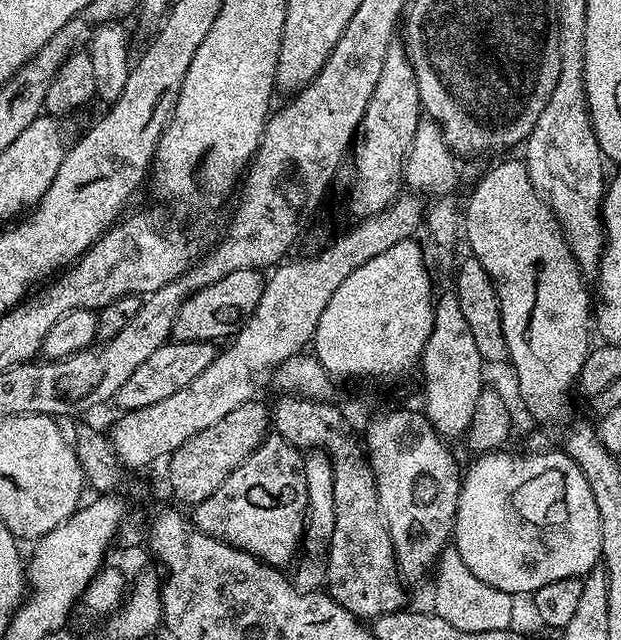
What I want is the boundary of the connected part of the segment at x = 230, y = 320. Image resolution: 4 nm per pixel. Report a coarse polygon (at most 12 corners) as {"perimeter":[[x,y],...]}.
{"perimeter":[[240,270],[195,292],[172,337],[236,335],[263,296],[262,271]]}

